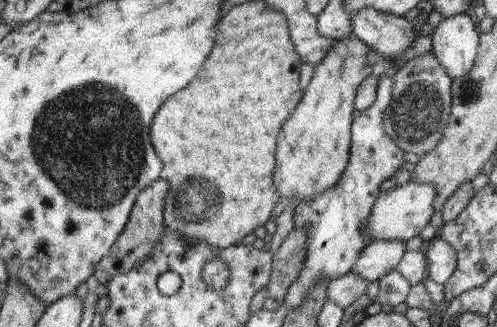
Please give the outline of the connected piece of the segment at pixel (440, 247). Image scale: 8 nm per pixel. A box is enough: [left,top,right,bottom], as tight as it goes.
[423,237,457,285]

